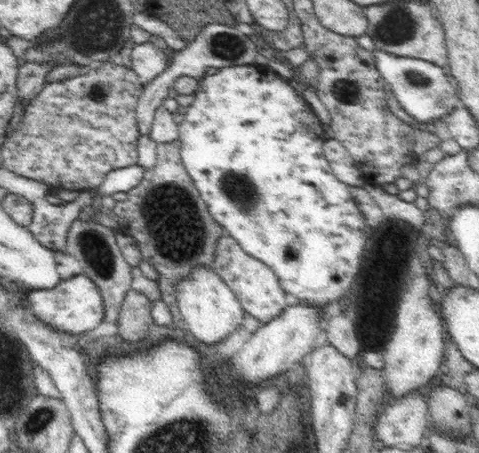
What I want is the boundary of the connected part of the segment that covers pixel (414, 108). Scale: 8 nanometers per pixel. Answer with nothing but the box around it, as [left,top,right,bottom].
[373,48,463,124]

